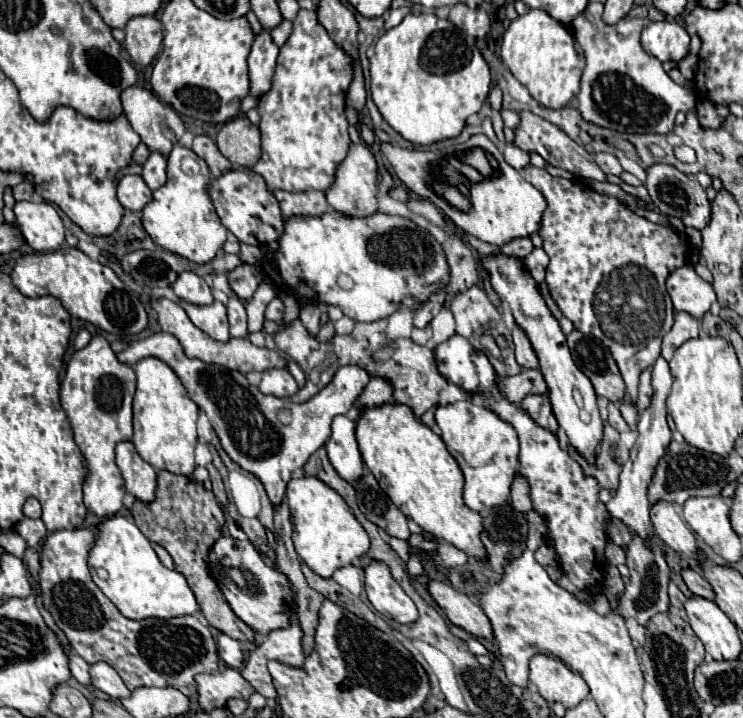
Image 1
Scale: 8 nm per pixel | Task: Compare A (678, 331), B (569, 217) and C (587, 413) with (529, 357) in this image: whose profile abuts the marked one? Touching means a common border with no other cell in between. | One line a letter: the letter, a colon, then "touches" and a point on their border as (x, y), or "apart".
A: apart
B: apart
C: touches (530, 344)

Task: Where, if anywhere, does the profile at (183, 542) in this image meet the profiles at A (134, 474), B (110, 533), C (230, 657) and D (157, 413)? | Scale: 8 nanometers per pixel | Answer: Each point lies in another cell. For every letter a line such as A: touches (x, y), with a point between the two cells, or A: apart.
A: touches (154, 492)
B: touches (190, 589)
C: touches (230, 637)
D: touches (173, 473)

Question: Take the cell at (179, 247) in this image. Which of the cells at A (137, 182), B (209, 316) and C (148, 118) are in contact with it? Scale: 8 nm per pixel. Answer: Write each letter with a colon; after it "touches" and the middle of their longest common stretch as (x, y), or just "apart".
A: touches (148, 202)
B: apart
C: touches (172, 147)

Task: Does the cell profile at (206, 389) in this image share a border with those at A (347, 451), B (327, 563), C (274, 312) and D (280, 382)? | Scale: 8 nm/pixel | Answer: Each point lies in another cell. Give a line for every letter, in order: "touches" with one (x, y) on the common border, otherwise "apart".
A: touches (331, 425)
B: touches (286, 486)
C: apart
D: touches (271, 394)

